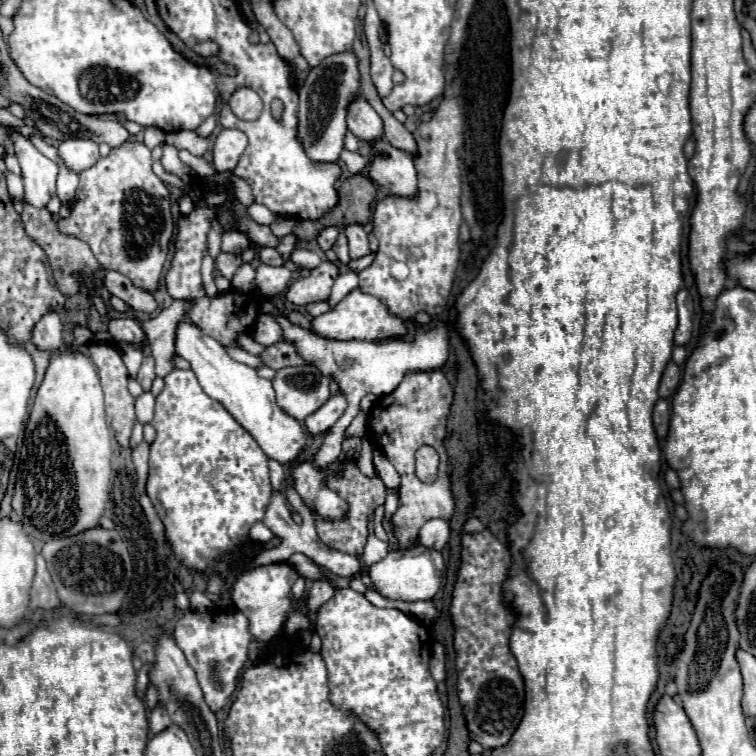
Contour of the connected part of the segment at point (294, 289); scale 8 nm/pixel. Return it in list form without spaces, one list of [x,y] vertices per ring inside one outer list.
[[[322,261],[316,269],[312,269],[310,277],[292,281],[286,299],[294,305],[308,305],[314,301],[328,301],[330,289],[340,275],[340,269],[332,261]]]

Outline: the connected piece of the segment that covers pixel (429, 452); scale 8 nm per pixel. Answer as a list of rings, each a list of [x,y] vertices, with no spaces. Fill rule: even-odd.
[[[424,445],[420,451],[418,451],[418,465],[416,465],[416,475],[420,481],[424,483],[432,483],[436,481],[438,477],[438,453]]]

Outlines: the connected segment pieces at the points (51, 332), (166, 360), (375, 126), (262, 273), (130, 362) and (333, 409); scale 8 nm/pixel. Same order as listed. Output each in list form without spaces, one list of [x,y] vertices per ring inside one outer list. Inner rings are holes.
[[[48,311],[32,329],[32,343],[38,349],[54,351],[62,347],[62,321],[56,311]]]
[[[174,301],[168,309],[160,311],[158,317],[142,323],[144,333],[148,337],[148,353],[156,359],[156,375],[166,377],[174,365],[174,331],[176,325],[186,317],[188,301]]]
[[[356,97],[356,101],[352,101],[352,105],[348,105],[348,129],[358,139],[366,139],[366,141],[380,139],[384,135],[382,119],[370,107],[370,103],[362,97]]]
[[[260,265],[256,271],[256,287],[266,295],[274,297],[282,293],[292,281],[292,271],[288,267],[270,267],[270,265]]]
[[[122,341],[122,343],[118,343],[118,347],[120,347],[122,359],[124,359],[126,367],[128,367],[130,377],[136,377],[136,371],[138,371],[138,367],[140,367],[140,363],[142,363],[144,351],[142,351],[140,347],[134,347],[132,343],[124,343],[124,341]]]
[[[334,393],[316,413],[312,413],[310,417],[304,419],[304,425],[306,425],[308,433],[320,435],[320,433],[328,431],[342,417],[346,407],[348,407],[346,397],[342,393]]]

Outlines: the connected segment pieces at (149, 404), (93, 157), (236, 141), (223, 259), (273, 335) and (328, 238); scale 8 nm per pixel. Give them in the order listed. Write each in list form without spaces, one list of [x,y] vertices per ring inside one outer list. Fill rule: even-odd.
[[[144,391],[140,397],[136,397],[136,419],[140,423],[150,423],[154,415],[154,395],[150,391]]]
[[[66,139],[64,143],[60,143],[58,153],[62,155],[64,163],[76,173],[92,167],[100,157],[98,155],[98,143],[88,141],[88,139]]]
[[[222,129],[222,133],[216,137],[216,143],[214,143],[214,165],[216,165],[216,171],[232,171],[244,149],[248,145],[248,139],[242,131],[238,129]]]
[[[222,253],[216,261],[216,267],[220,271],[220,275],[224,275],[226,279],[230,279],[234,275],[234,271],[240,267],[240,257],[232,255],[232,253]]]
[[[262,313],[256,319],[256,325],[252,327],[252,339],[262,345],[274,345],[274,343],[282,341],[282,329],[280,329],[280,323],[276,321],[276,317]]]
[[[328,227],[328,229],[322,229],[322,231],[318,233],[318,237],[316,237],[316,239],[318,239],[320,249],[322,249],[322,251],[330,249],[330,247],[334,245],[334,241],[336,241],[338,233],[340,233],[340,229],[338,229],[338,227]]]

